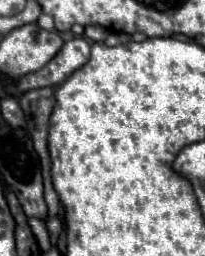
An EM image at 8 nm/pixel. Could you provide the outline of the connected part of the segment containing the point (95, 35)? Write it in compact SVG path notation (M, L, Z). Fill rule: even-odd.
M96 25L87 26L84 30L84 36L90 41L103 42L107 38L107 35L106 29Z

